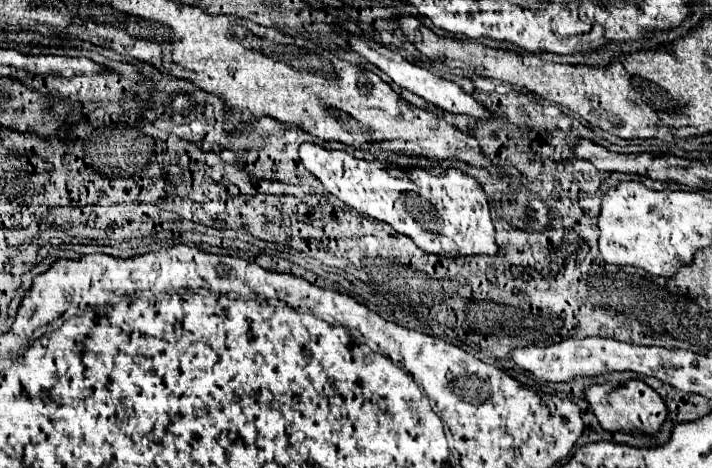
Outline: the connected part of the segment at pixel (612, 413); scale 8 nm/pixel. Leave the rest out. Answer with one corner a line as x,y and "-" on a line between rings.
632,379
624,387
616,387
610,393
612,393
612,397
608,397
606,387
602,387
602,385
592,385
586,391
586,399
592,405
594,415
598,417
604,431
610,431
610,433
616,433
616,431
628,433
630,431
636,435
658,435
660,433
660,427
664,425
664,421
668,417
668,407
652,387
648,387
646,383
642,383
638,379

